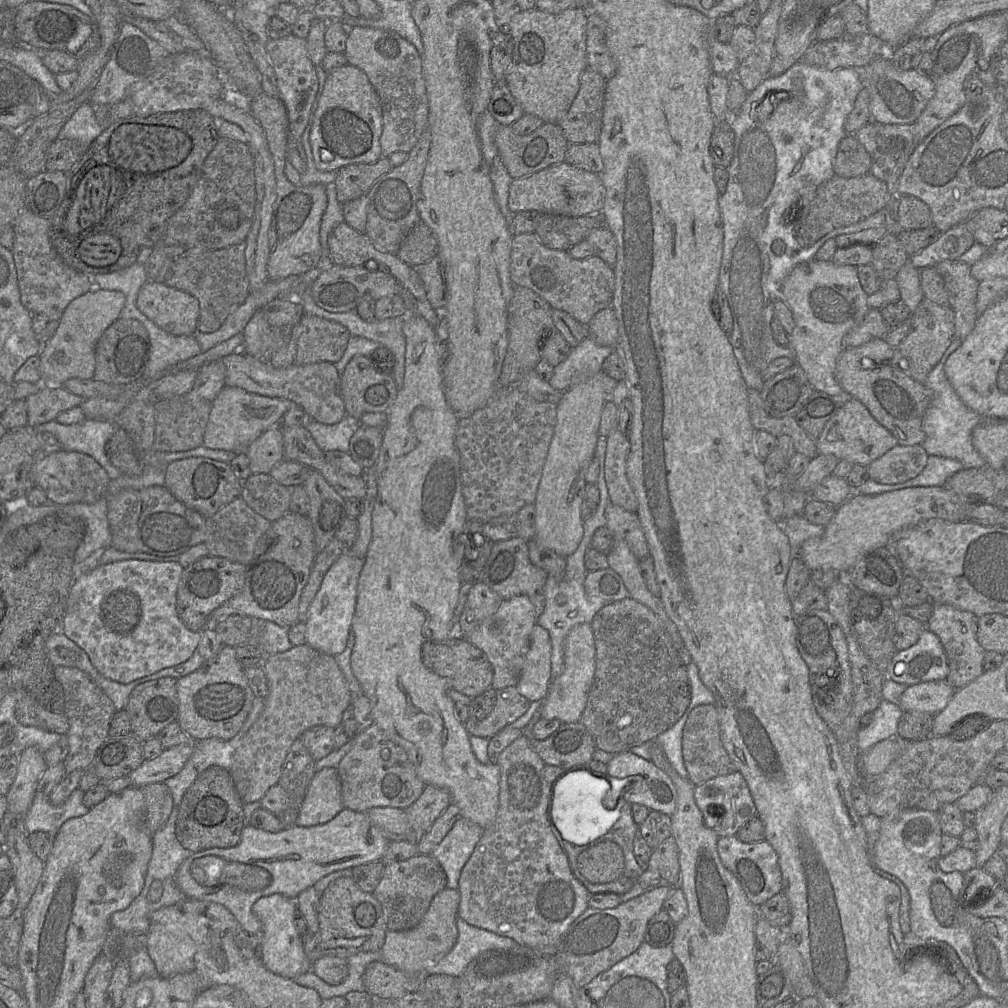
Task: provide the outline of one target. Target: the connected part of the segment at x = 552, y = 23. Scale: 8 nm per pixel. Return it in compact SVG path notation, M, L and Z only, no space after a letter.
M535 7L531 10L518 10L512 16L508 24L508 32L511 34L514 44L512 62L505 75L505 82L513 95L513 97L521 104L526 114L535 115L545 123L558 123L570 109L580 88L580 77L582 73L588 68L586 57L586 29L588 23L589 12L584 8L566 9L560 13L548 13Z

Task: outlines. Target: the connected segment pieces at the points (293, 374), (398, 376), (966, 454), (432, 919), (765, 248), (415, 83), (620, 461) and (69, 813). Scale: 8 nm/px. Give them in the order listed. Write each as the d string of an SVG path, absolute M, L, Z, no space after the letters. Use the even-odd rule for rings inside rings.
M237 351L221 358L226 367L225 384L271 398L286 398L314 420L324 424L336 424L346 416L340 391L340 375L333 363L317 362L275 368L267 360L254 358Z
M355 309L347 312L328 312L319 317L345 326L351 336L360 336L387 347L394 357L392 376L399 389L402 388L405 375L406 340L403 334L403 317L383 320L363 320Z
M953 336L949 347L944 352L940 361L928 374L924 382L924 385L933 392L933 397L922 419L922 429L925 433L925 440L921 446L928 455L958 460L965 469L984 469L987 464L972 445L972 431L982 422L982 420L984 420L984 418L975 411L969 409L961 401L947 380L944 370L944 365L948 357L960 346L960 344L961 341Z
M446 887L434 896L426 914L416 927L405 931L387 930L381 949L381 962L411 975L426 975L427 969L441 960L457 941L459 902L459 891Z
M798 61L785 73L769 76L752 92L748 93L739 112L730 115L730 126L734 132L734 154L728 168L727 187L719 197L719 208L723 226L723 253L719 272L719 288L729 304L733 326L728 333L734 355L748 389L761 390L767 366L780 357L795 359L793 349L776 343L771 322L774 318L774 303L781 298L783 280L797 265L815 259L819 248L829 239L868 228L885 226L890 229L891 211L880 210L858 223L837 228L823 235L809 237L808 231L794 227L799 202L807 205L815 196L819 185L835 176L833 160L840 141L846 136L845 123L854 108L862 89L860 69L841 68L825 70ZM801 78L802 88L792 92L792 80Z
M357 26L348 34L344 55L349 65L359 68L367 75L380 98L383 116L383 130L380 138L382 157L388 157L394 152L410 152L428 127L429 116L422 58L415 46L393 31Z
M616 428L606 436L606 443L604 471L611 502L637 513L638 500L626 474L630 451L629 436Z
M77 788L61 805L52 805L49 797L36 793L33 804L28 810L24 825L28 833L43 831L56 834L69 819L81 817L89 812L83 804L84 792Z

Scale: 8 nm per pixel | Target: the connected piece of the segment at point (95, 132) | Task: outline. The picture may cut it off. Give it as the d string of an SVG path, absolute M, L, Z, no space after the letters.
M84 103L61 128L58 138L76 140L87 149L102 131L103 127L96 119L94 107L90 103Z

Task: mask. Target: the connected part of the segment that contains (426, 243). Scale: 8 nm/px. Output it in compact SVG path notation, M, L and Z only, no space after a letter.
M419 221L407 233L396 255L409 265L420 267L438 255L438 243L431 229Z

